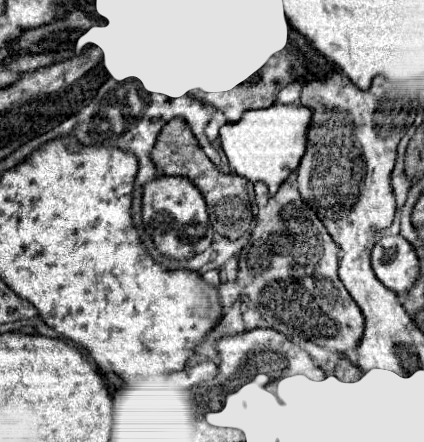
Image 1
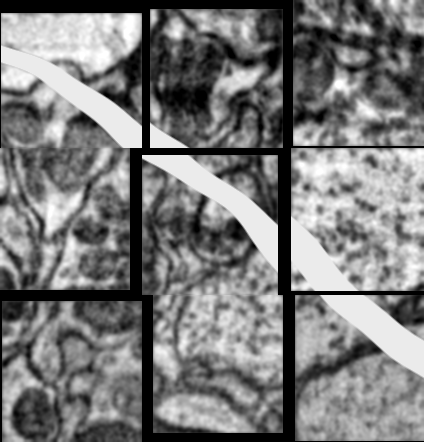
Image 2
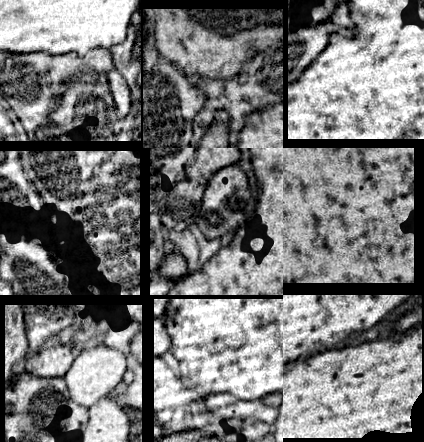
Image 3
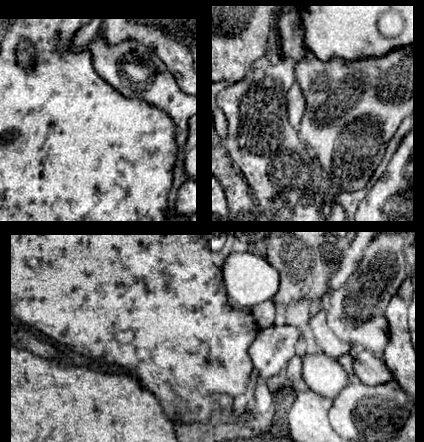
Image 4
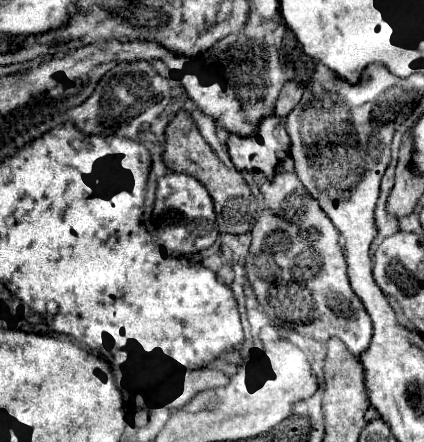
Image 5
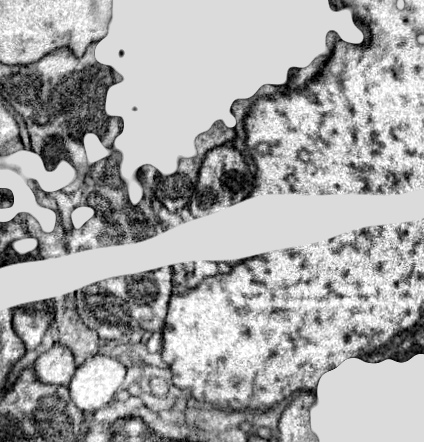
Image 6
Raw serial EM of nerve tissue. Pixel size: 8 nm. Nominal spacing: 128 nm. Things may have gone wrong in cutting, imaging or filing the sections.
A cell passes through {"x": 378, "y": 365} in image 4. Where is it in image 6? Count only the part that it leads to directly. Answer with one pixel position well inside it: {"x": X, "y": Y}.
{"x": 58, "y": 366}

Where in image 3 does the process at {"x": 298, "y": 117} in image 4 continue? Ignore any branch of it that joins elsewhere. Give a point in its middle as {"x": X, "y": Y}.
{"x": 118, "y": 83}

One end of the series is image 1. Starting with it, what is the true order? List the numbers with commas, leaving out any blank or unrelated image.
1, 5, 2, 6, 3, 4

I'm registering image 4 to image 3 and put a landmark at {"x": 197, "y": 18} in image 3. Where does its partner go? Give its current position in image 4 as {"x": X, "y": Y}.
{"x": 216, "y": 14}

